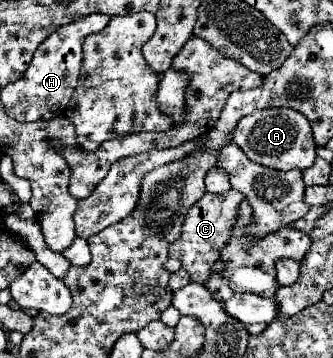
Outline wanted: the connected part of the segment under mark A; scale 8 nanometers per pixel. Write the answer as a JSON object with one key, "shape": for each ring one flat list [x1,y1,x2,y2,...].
{"shape":[[263,109,255,111,249,117,243,117,239,125,235,127,233,133,233,143,243,149,243,153,265,167,279,169,279,171,291,171,291,169,301,169,305,171,307,167,313,165,317,153,315,153,315,141,313,141,313,131,305,115,299,111,291,109]]}

